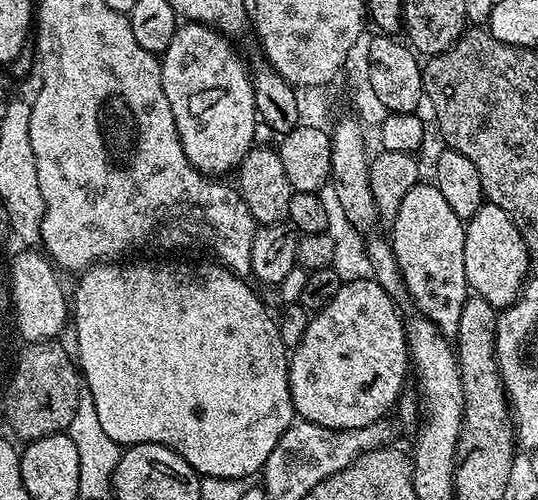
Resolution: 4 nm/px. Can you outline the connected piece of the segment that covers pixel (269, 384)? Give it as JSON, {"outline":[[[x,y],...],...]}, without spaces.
{"outline":[[[143,260],[140,264],[119,264],[123,262],[96,262],[78,277],[79,285],[73,296],[73,327],[77,334],[78,367],[81,369],[82,379],[85,381],[86,391],[91,393],[93,406],[97,406],[97,419],[101,422],[105,434],[113,438],[121,446],[132,444],[160,444],[172,448],[200,477],[213,478],[251,478],[258,473],[263,464],[273,454],[273,446],[289,430],[291,424],[296,423],[297,413],[293,406],[291,387],[289,386],[289,349],[281,340],[279,325],[276,317],[267,313],[263,300],[250,288],[244,277],[235,275],[218,262],[199,262],[194,265],[198,272],[211,272],[211,308],[179,308],[179,269],[183,266],[179,262],[158,264],[155,260]]]}

